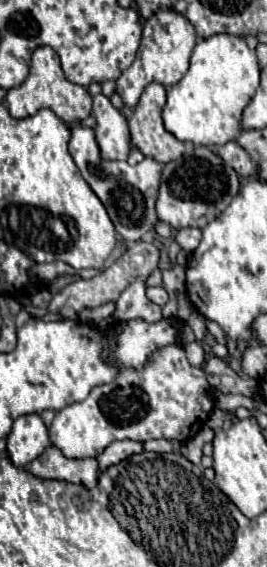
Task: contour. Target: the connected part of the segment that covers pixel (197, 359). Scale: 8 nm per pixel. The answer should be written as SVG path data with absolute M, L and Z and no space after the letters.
M197 342L187 344L187 346L185 346L185 352L187 352L187 358L191 360L193 366L201 366L201 364L203 364L203 360L205 360L205 352L203 352L203 348L201 348Z

